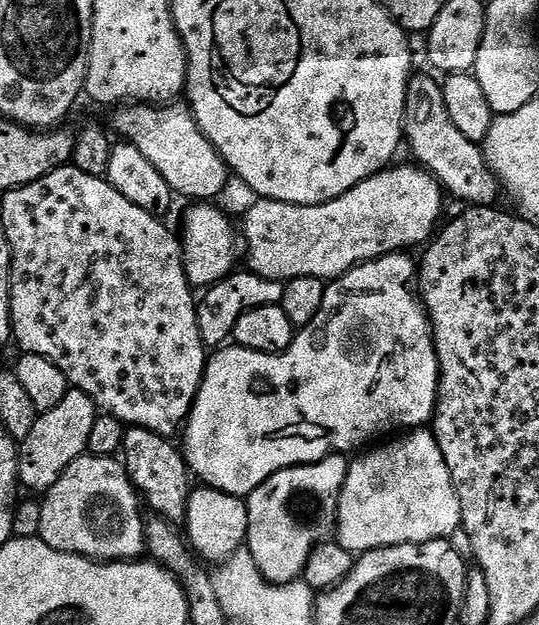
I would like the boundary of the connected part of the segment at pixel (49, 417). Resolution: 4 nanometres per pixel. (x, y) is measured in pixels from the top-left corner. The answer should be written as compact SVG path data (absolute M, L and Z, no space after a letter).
M76 390L69 391L63 398L63 402L59 402L59 406L40 413L35 426L31 430L31 434L27 434L27 438L20 441L19 444L17 475L19 477L20 487L22 489L24 487L30 488L33 491L30 493L33 494L44 494L49 491L51 486L55 486L55 482L59 482L63 470L67 470L67 466L71 466L71 462L75 462L81 456L88 453L87 437L91 435L91 426L95 426L98 415L99 409L93 403L93 400L87 394Z

